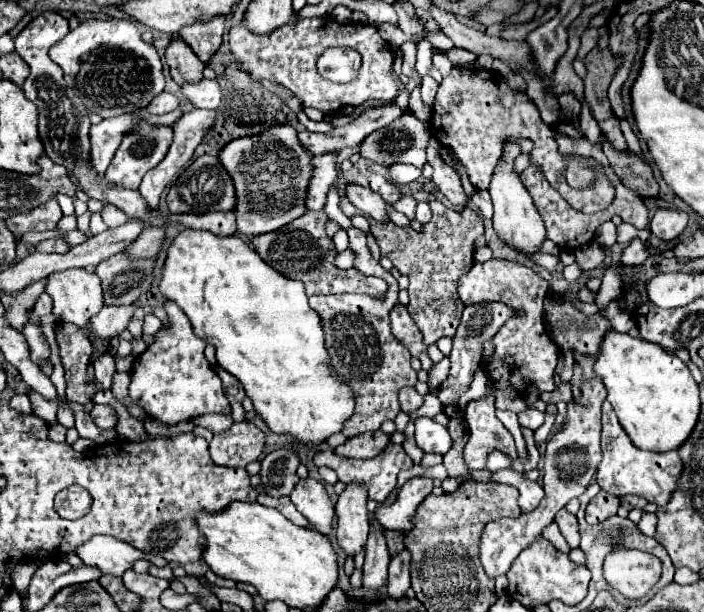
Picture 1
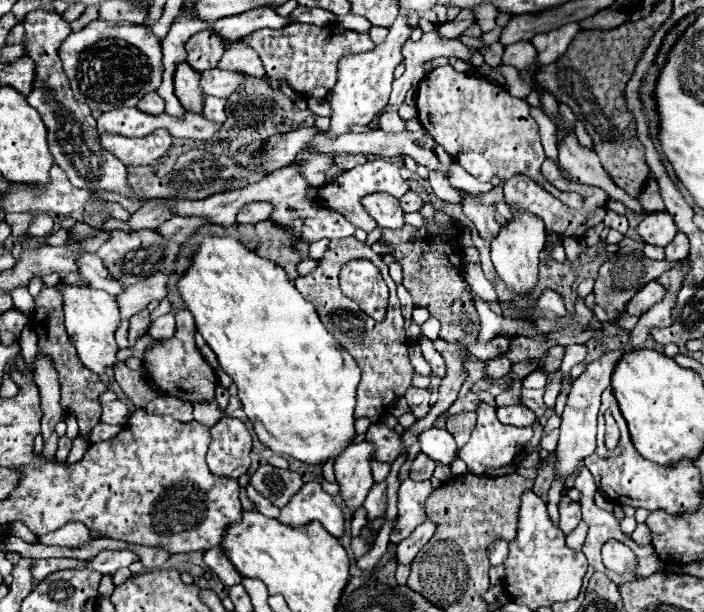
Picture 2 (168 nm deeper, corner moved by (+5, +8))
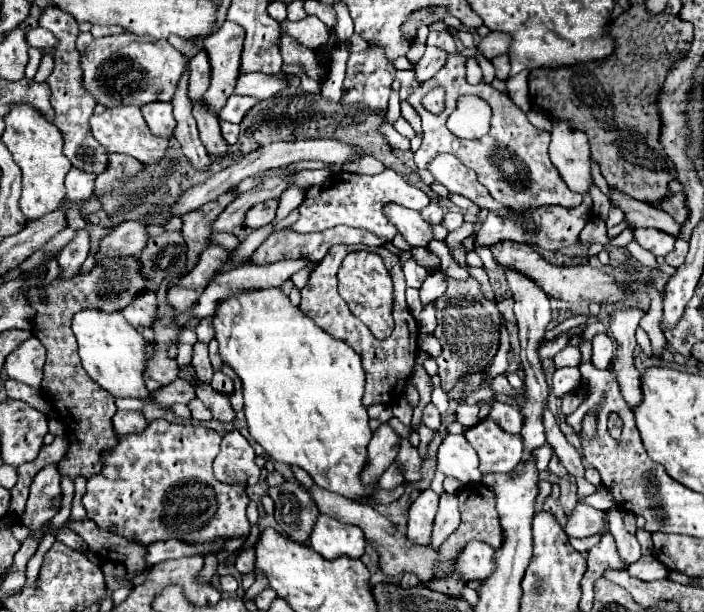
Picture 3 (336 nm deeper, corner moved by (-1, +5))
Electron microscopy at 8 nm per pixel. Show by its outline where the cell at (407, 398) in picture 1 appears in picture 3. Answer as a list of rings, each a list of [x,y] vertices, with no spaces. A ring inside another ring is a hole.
[[[432,402],[422,410],[422,424],[426,424],[430,430],[440,428],[440,414],[438,414],[438,408]]]

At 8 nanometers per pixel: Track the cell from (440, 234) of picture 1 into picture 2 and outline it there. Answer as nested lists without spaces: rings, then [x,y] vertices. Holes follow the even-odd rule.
[[[442,211],[436,213],[436,221],[442,223],[444,235],[428,237],[428,239],[412,243],[408,237],[416,229],[406,225],[404,229],[398,229],[398,231],[384,229],[382,241],[390,243],[394,247],[394,257],[402,265],[402,271],[404,271],[404,287],[412,295],[414,305],[428,309],[430,315],[440,321],[440,325],[442,325],[440,339],[454,343],[454,345],[468,347],[468,345],[474,345],[478,339],[480,319],[478,319],[472,297],[464,289],[464,277],[460,275],[462,251],[458,251],[456,233],[460,233],[462,223]]]

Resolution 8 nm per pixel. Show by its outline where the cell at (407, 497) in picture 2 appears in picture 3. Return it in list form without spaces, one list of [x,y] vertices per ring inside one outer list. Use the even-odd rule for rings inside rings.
[[[428,488],[420,492],[420,496],[412,502],[408,510],[408,532],[406,532],[410,542],[428,544],[432,522],[438,510],[438,500],[440,496]]]

